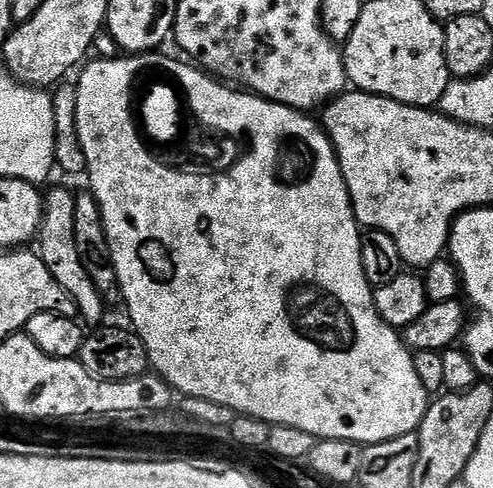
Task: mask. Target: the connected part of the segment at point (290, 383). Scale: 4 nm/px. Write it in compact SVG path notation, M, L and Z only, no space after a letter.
M138 54L118 55L112 60L92 59L78 73L79 80L75 84L76 134L87 159L86 175L91 176L89 191L101 210L113 266L117 270L121 300L124 305L127 303L127 312L131 315L130 327L141 338L141 342L145 342L150 367L180 397L192 396L198 400L213 402L238 415L263 419L272 426L293 426L297 430L305 430L319 440L348 440L366 446L389 442L393 438L415 432L427 413L429 393L425 386L421 386L421 378L417 378L415 357L411 349L403 343L402 335L385 323L375 305L375 293L371 283L367 281L365 266L361 262L361 225L351 205L351 195L345 186L339 159L335 157L335 147L327 133L316 121L314 124L310 120L310 115L300 112L298 108L275 104L246 90L236 90L229 86L229 96L225 102L227 108L223 110L223 114L219 114L219 122L215 122L213 118L207 120L210 124L220 124L227 128L227 132L235 132L235 136L247 136L253 149L251 156L242 160L239 168L231 172L231 176L219 176L219 180L195 180L195 176L183 176L177 170L169 170L167 164L161 163L145 143L140 129L133 126L131 79L139 70L141 58Z

